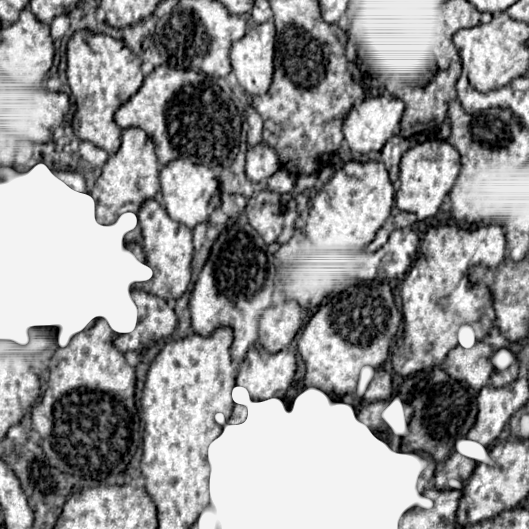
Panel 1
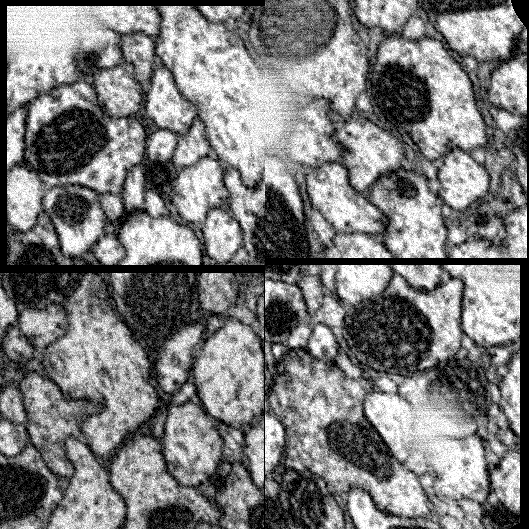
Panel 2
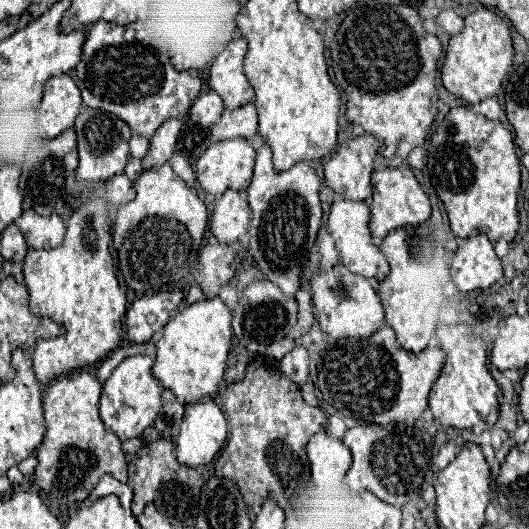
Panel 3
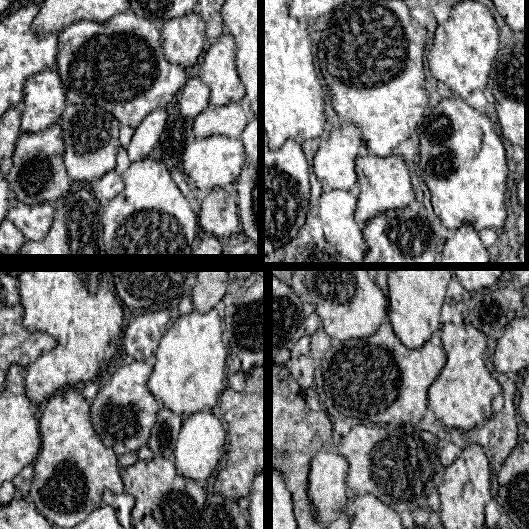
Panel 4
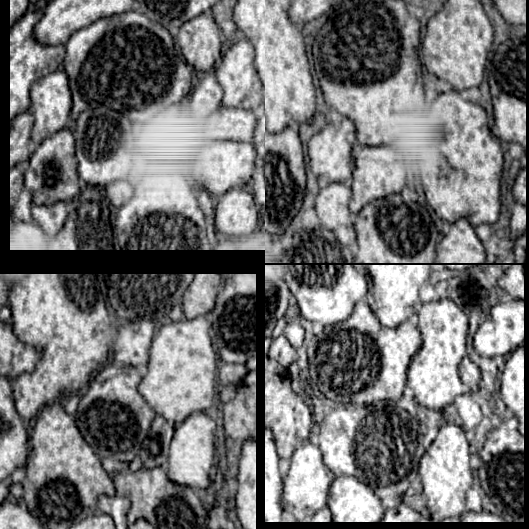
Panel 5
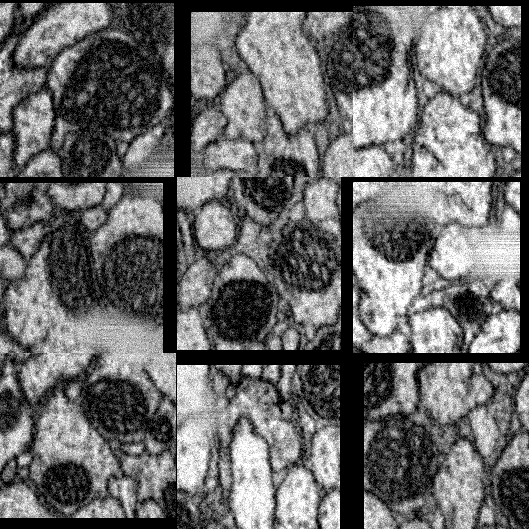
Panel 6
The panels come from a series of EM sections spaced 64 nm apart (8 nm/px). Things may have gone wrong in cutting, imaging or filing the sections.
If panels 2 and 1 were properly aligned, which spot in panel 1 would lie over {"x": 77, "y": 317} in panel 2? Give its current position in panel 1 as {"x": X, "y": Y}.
{"x": 438, "y": 346}

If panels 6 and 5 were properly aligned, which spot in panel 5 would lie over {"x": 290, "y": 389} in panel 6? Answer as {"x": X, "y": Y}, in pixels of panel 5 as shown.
{"x": 298, "y": 370}

